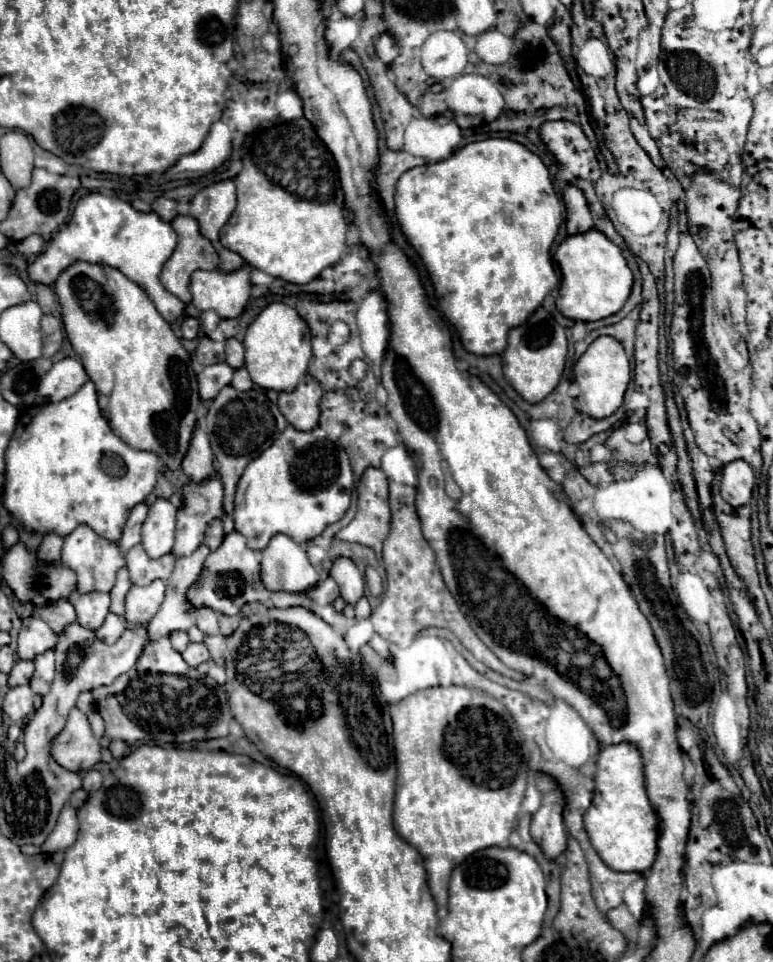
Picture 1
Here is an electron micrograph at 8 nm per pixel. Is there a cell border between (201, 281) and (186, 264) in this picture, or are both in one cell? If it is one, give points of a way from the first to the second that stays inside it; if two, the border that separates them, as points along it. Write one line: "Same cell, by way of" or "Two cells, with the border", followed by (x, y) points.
Two cells, with the border (189, 306), (189, 303), (192, 300), (192, 296), (189, 290), (191, 276), (197, 270), (211, 271), (218, 269)

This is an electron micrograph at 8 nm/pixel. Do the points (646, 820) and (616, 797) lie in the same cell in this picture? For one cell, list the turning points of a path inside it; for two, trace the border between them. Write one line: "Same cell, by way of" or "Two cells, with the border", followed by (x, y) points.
Same cell, by way of (625, 814)

